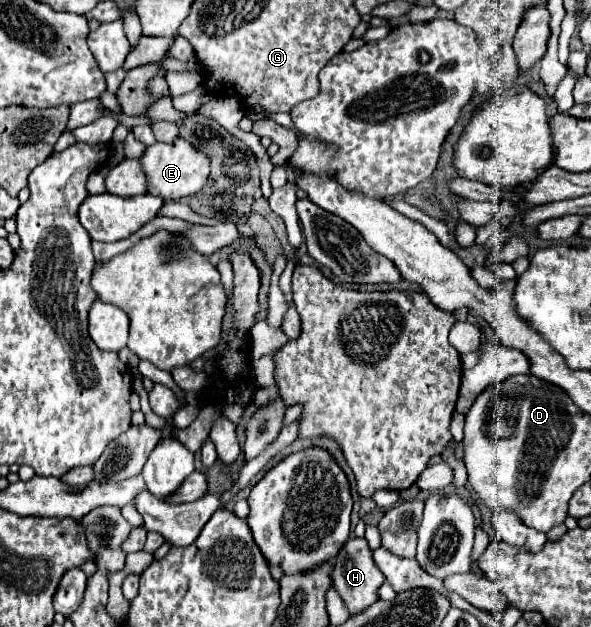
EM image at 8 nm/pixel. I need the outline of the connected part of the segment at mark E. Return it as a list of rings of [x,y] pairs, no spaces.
[[[176,137],[176,141],[172,143],[154,143],[146,147],[140,157],[140,165],[148,177],[148,193],[174,201],[198,193],[206,185],[210,173],[208,157],[202,151],[192,149],[192,145],[182,137]]]

